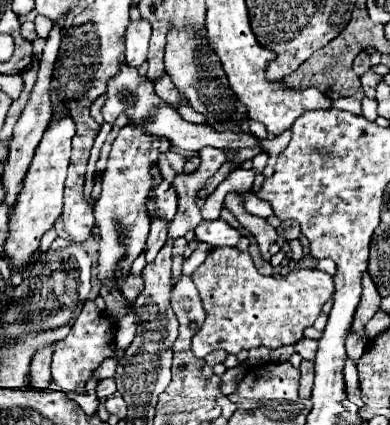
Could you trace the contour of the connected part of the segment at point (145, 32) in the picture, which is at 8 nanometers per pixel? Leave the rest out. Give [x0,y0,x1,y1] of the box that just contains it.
[126,19,152,67]

